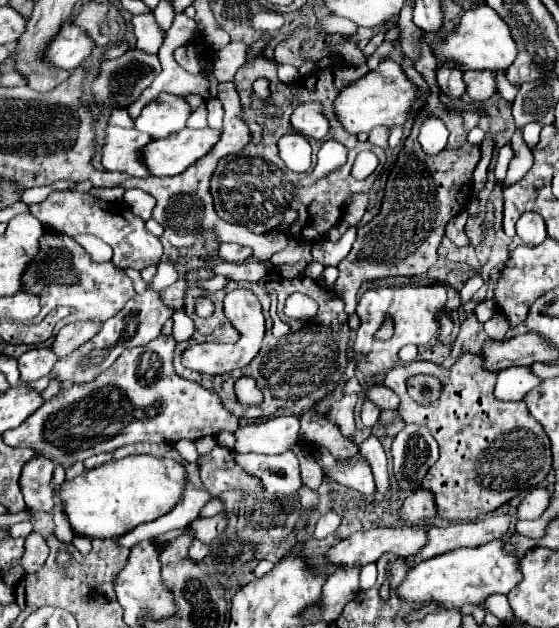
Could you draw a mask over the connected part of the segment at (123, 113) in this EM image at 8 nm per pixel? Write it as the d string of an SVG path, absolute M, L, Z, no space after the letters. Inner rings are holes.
M114 109L112 117L110 117L110 123L126 127L126 129L134 129L134 119L130 117L128 109Z

